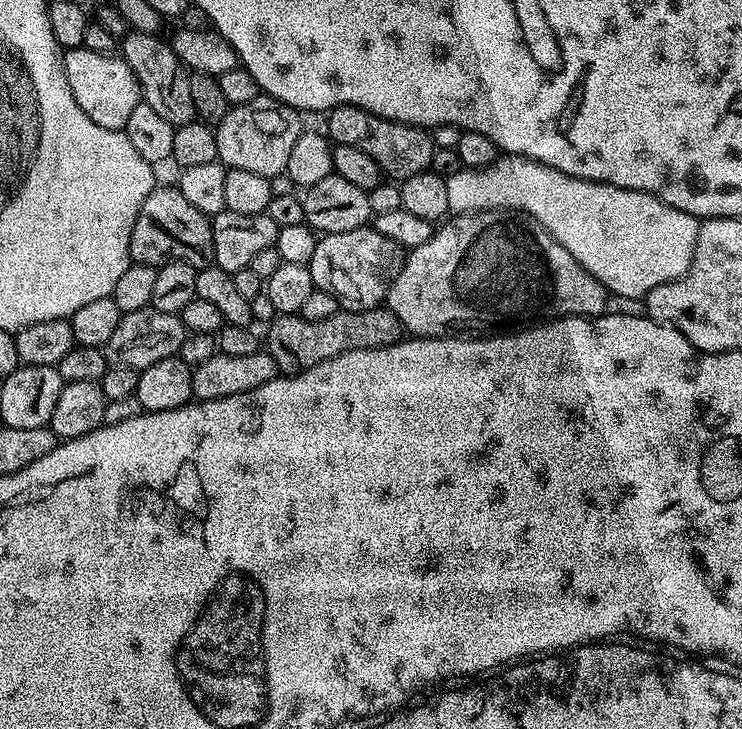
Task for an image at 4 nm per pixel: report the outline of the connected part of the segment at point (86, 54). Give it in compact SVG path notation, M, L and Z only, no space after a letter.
M70 48L64 52L64 69L66 70L66 82L70 82L70 94L74 94L74 102L82 106L82 114L86 114L90 122L98 122L98 126L115 132L127 129L130 114L134 106L142 103L142 97L138 78L134 78L130 66L124 59L119 55L94 54L85 48Z

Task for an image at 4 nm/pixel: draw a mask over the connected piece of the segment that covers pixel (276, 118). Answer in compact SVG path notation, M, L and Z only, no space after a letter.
M258 95L245 104L233 104L229 107L226 118L215 125L216 145L218 146L218 159L225 168L237 168L238 170L251 170L254 174L262 174L269 178L276 178L284 172L286 162L290 162L290 149L294 142L298 142L302 131L301 113L296 109L278 102L273 96Z

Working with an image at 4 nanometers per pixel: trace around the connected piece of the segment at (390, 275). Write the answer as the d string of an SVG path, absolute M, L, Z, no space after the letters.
M365 226L358 230L346 230L342 234L324 234L317 239L314 246L314 258L310 258L308 269L312 275L313 289L334 294L337 305L346 312L365 312L371 308L381 307L385 303L388 287L400 272L404 264L405 253L400 245L390 238L378 234L374 226Z

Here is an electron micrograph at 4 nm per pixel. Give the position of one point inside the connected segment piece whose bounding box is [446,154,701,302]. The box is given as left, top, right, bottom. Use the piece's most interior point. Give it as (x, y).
(631, 241)

